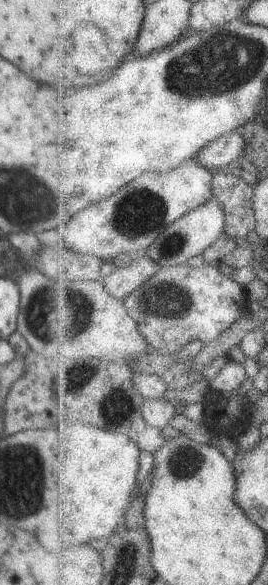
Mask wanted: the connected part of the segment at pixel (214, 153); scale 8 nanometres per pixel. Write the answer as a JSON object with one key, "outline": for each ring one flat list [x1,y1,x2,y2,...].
{"outline":[[233,132,211,143,211,147,205,147,197,161,207,169,223,169,245,155,247,155,245,136,241,132]]}

